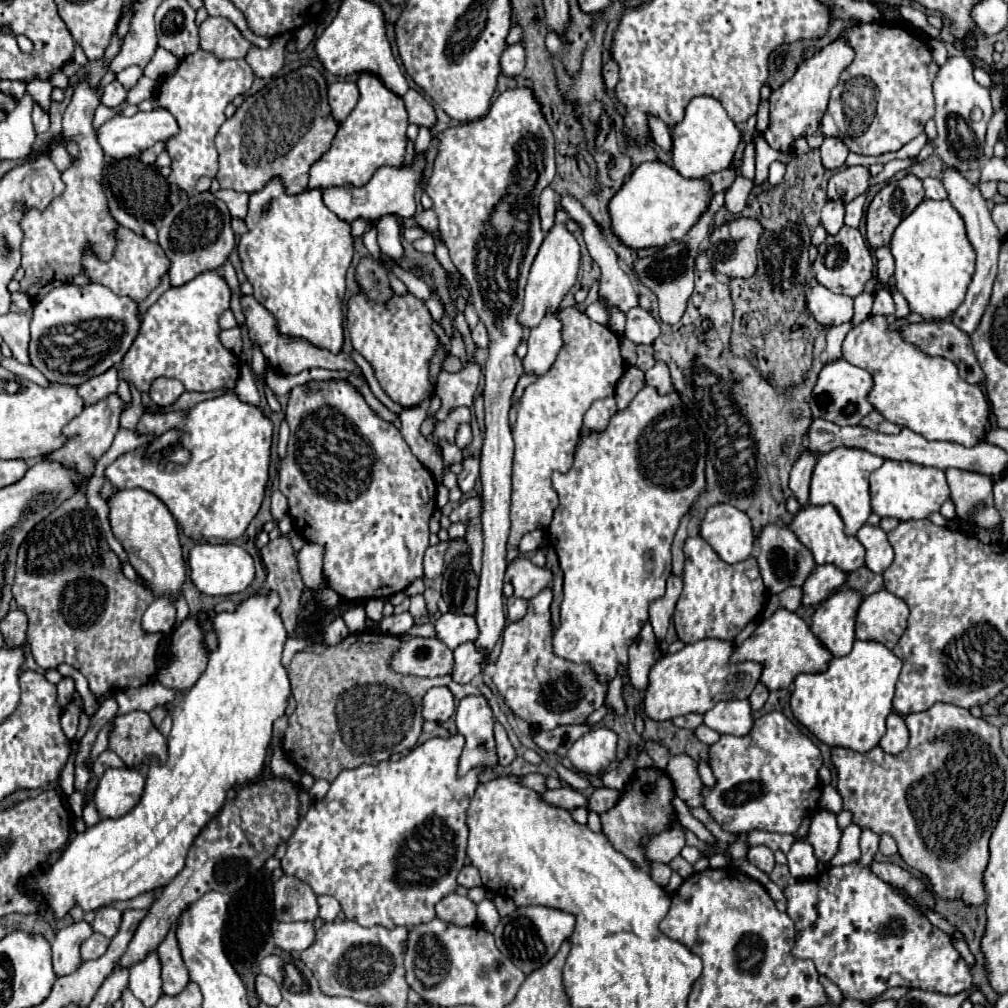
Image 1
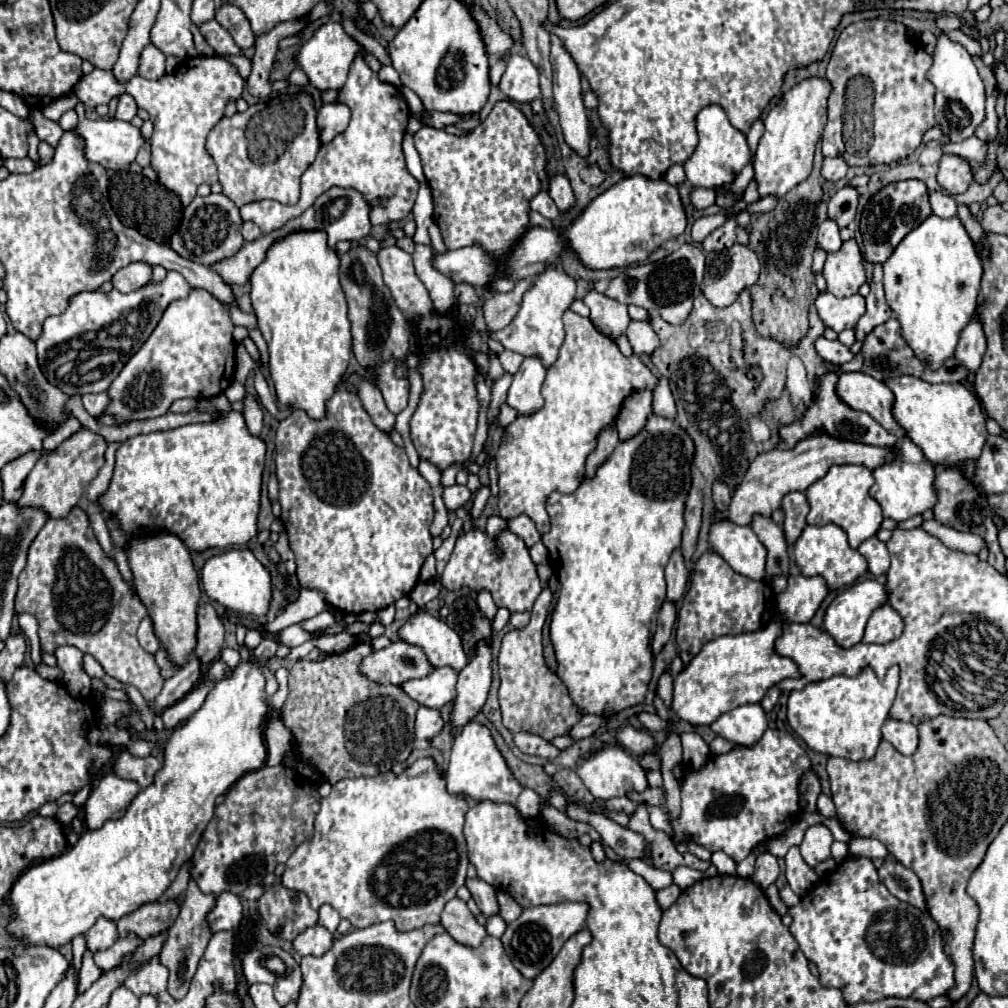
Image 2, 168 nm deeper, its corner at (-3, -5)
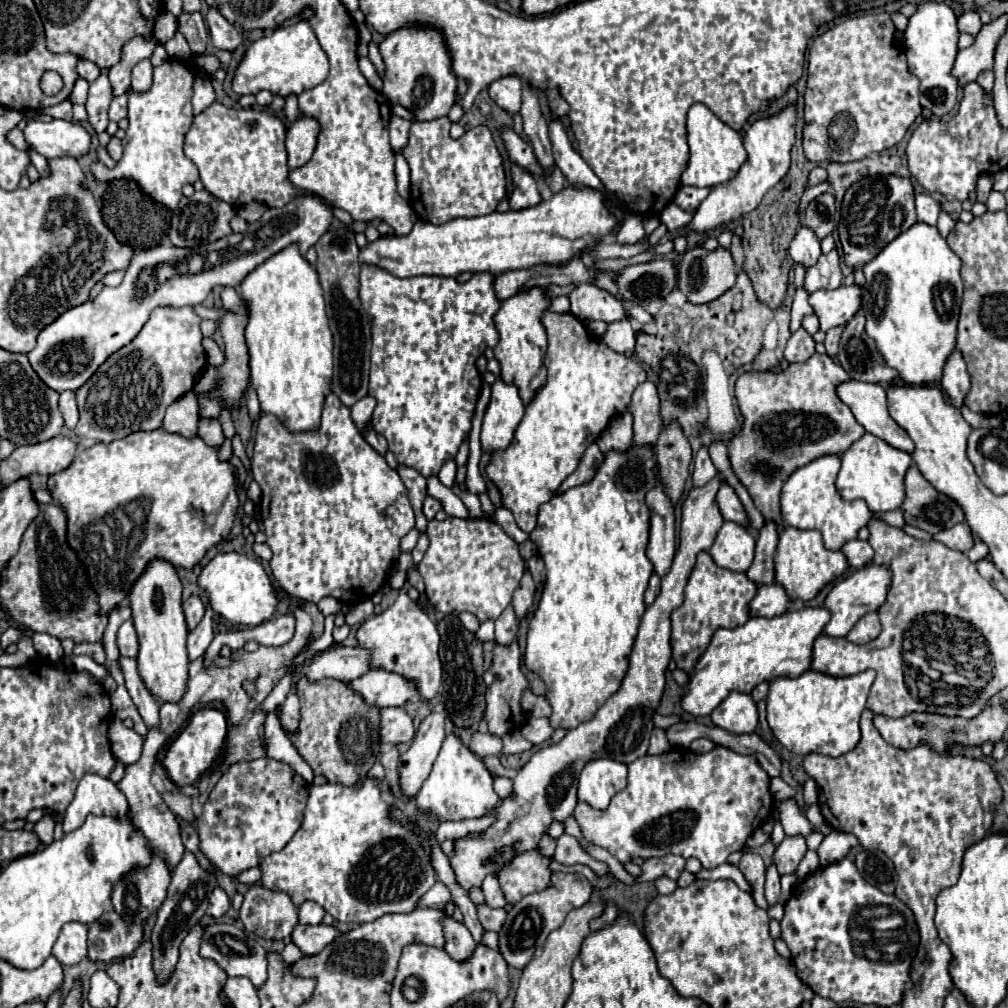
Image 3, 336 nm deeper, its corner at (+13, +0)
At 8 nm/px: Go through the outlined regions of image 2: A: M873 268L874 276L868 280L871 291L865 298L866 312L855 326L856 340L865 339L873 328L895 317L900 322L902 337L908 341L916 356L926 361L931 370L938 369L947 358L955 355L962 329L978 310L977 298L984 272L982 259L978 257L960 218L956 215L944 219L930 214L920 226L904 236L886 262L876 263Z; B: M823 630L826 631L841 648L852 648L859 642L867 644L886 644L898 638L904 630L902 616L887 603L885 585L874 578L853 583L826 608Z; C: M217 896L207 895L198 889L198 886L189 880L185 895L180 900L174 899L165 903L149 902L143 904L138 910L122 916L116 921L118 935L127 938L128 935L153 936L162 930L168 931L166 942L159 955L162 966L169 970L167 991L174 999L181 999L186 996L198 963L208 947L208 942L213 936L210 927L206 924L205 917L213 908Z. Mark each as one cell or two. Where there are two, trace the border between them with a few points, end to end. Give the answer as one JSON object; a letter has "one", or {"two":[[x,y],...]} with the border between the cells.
{"A":{"two":[[883,263],[883,290],[894,316]]},"B":{"two":[[886,603],[882,603],[867,619],[861,641]]},"C":{"two":[[180,900],[177,916],[168,929]]}}

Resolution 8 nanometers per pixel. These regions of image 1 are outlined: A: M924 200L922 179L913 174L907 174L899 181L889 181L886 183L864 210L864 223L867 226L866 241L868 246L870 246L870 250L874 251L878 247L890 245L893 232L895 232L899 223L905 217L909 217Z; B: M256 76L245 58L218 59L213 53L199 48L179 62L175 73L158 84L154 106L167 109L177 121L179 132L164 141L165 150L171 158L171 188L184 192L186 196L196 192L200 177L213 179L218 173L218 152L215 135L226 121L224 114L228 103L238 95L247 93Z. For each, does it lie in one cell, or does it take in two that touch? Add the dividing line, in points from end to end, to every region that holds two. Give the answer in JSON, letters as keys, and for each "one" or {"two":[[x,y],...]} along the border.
{"A":"one","B":"one"}

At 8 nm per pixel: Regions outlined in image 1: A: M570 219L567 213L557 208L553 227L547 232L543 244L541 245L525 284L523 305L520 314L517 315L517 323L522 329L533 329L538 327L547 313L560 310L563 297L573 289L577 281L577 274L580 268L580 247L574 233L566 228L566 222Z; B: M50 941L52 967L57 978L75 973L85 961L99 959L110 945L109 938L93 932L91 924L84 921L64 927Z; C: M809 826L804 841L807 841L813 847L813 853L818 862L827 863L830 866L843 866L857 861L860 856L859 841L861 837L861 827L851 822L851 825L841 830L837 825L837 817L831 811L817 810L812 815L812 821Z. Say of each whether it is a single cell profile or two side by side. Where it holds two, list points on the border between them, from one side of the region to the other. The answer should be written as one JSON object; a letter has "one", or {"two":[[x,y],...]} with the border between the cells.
{"A":"one","B":{"two":[[94,932],[79,947],[80,958],[84,961]]},"C":{"two":[[842,830],[838,848],[828,863]]}}

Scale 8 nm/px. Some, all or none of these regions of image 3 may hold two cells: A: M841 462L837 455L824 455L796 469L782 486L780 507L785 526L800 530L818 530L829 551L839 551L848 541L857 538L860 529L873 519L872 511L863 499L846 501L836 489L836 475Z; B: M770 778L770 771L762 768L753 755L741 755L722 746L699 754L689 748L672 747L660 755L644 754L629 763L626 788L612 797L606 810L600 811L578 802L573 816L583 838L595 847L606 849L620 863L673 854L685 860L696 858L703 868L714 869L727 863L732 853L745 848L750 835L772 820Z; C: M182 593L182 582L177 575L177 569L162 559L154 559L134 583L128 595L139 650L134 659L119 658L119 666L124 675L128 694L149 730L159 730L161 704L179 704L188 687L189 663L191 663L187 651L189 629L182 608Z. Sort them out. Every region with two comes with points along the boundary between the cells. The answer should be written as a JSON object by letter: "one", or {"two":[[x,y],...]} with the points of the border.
{"A":"one","B":"one","C":{"two":[[135,658],[137,672],[143,685],[161,703]]}}

